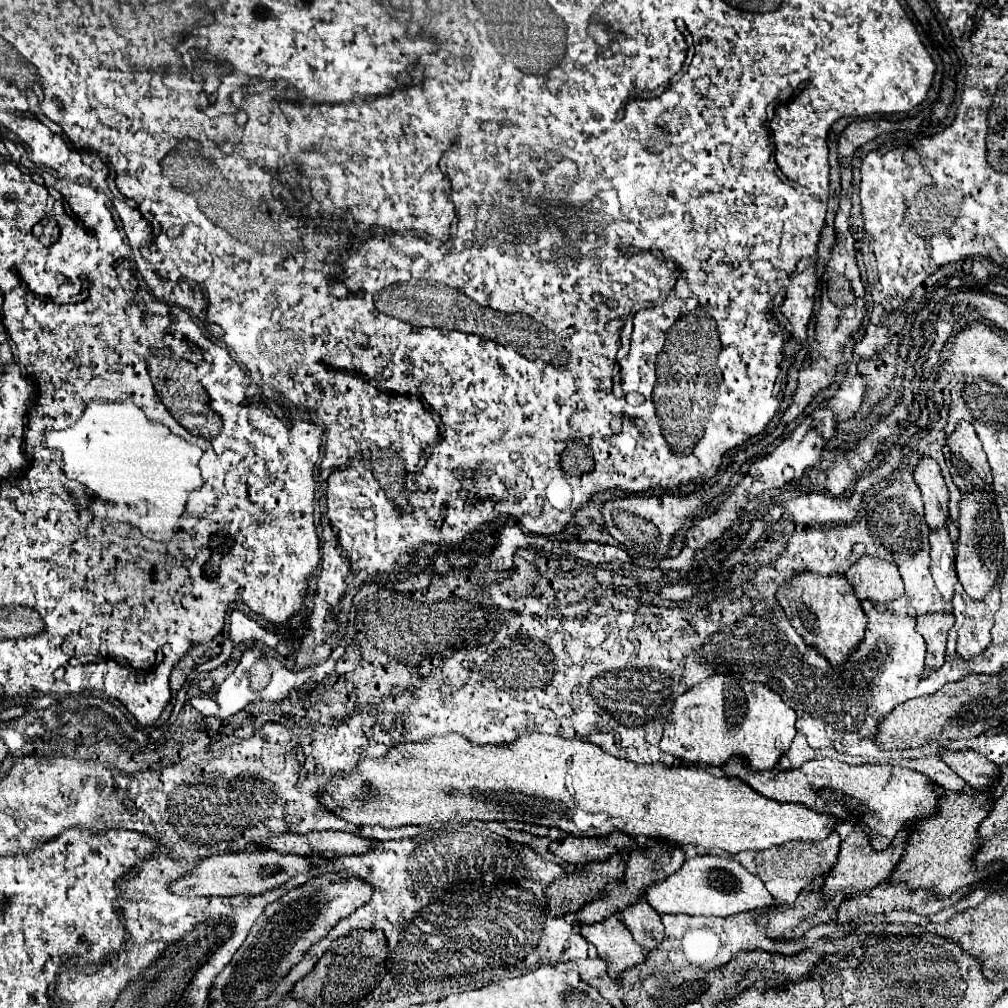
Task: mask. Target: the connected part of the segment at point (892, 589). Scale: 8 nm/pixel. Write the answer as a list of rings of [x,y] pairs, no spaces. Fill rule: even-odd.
[[[862,556],[844,574],[852,584],[858,600],[870,602],[892,602],[904,594],[904,584],[894,562]]]

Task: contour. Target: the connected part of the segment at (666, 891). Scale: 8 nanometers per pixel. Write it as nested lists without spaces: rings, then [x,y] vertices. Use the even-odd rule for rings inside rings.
[[[694,856],[684,866],[646,890],[648,904],[660,914],[688,914],[688,916],[730,916],[770,906],[772,894],[766,892],[762,880],[750,874],[742,864],[732,858]]]

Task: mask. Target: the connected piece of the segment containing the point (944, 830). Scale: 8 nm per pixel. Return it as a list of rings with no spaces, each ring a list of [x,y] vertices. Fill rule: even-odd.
[[[946,792],[942,798],[936,816],[924,820],[916,826],[914,836],[906,844],[906,856],[902,864],[890,872],[890,884],[906,884],[906,888],[928,888],[934,896],[952,896],[956,890],[978,884],[986,878],[986,872],[976,872],[972,868],[970,856],[978,844],[978,824],[990,812],[990,792],[980,792],[976,796]]]

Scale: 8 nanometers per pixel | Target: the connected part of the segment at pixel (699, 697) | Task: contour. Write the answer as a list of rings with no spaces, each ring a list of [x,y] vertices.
[[[716,674],[674,700],[660,750],[686,766],[722,766],[730,758],[740,758],[752,772],[772,770],[790,748],[794,720],[794,710],[764,684]]]

